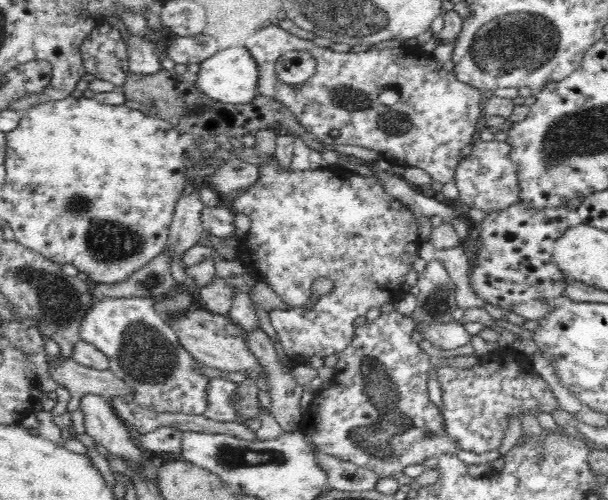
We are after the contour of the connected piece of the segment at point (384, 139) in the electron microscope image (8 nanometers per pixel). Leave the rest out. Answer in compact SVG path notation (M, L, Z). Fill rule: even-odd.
M278 24L264 26L247 38L245 49L252 53L259 66L259 94L274 98L292 110L302 127L320 142L332 145L349 145L368 148L380 154L391 164L420 167L432 176L432 181L448 183L455 177L456 165L474 141L476 125L480 121L484 96L476 87L459 81L453 72L444 71L443 65L431 53L415 48L390 47L370 49L362 53L338 53L318 47L314 41L300 39ZM288 51L305 51L320 63L320 85L286 85L276 75L276 60Z

